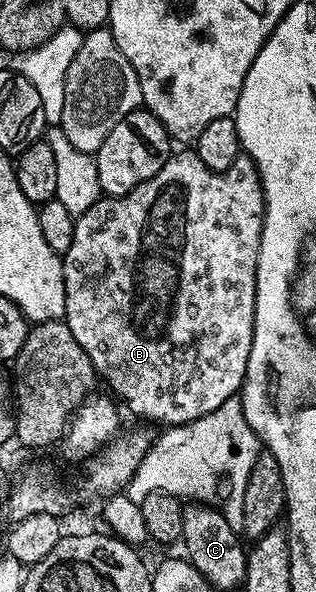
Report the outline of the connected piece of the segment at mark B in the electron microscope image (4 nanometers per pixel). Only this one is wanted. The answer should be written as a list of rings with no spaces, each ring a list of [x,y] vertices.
[[[194,151],[179,153],[168,158],[158,175],[150,175],[146,183],[138,183],[134,191],[121,197],[101,196],[94,207],[90,207],[90,211],[76,218],[74,243],[70,243],[70,251],[62,255],[66,283],[63,320],[70,327],[74,339],[78,339],[78,347],[82,347],[86,355],[90,355],[90,363],[94,363],[99,380],[103,384],[105,381],[113,389],[111,392],[119,398],[122,405],[124,400],[125,410],[128,408],[136,417],[157,421],[160,427],[185,425],[194,419],[202,419],[202,415],[210,415],[210,411],[222,407],[226,399],[239,394],[240,386],[244,384],[246,363],[250,359],[250,343],[254,339],[256,264],[264,226],[264,189],[260,185],[256,165],[248,156],[236,157],[234,163],[226,167],[226,171],[216,173],[213,169],[208,169]]]

